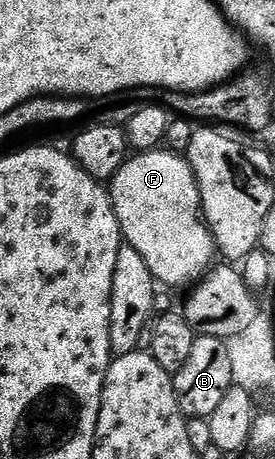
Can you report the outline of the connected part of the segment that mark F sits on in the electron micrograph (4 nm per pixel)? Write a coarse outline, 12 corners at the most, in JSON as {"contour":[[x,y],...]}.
{"contour":[[135,153],[108,189],[155,283],[190,288],[216,247],[196,176]]}

